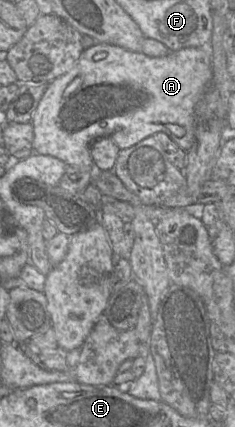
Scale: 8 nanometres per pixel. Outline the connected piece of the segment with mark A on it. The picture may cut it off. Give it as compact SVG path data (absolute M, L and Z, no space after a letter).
M210 42L201 48L170 51L162 57L151 57L113 44L96 43L83 50L70 71L47 84L31 120L33 151L56 157L68 166L91 166L90 146L98 138L111 138L120 149L125 149L157 132L164 132L187 152L195 139L195 106L211 82Z

